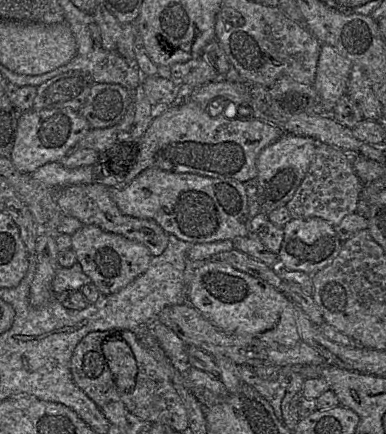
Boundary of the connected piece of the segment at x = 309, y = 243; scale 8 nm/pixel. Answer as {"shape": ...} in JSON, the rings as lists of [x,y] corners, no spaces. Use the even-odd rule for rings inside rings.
{"shape":[[[292,218],[283,227],[283,232],[284,237],[277,260],[287,270],[303,271],[312,275],[331,264],[340,251],[342,241],[334,227],[322,218]]]}

